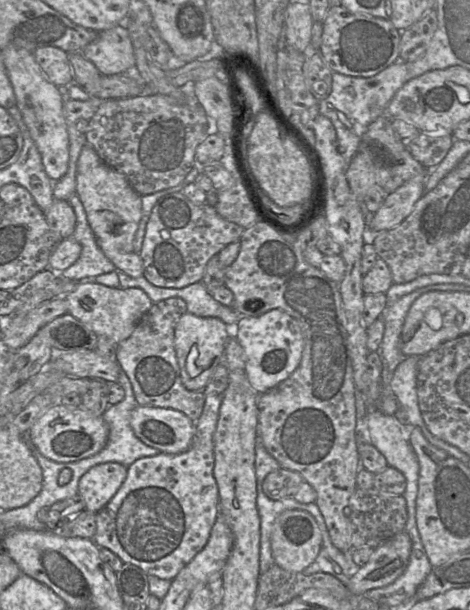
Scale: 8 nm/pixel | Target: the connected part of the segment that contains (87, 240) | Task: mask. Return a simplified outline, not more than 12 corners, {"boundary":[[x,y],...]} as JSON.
{"boundary":[[77,194],[68,199],[76,215],[71,238],[82,252],[59,276],[91,281],[116,270],[97,245]]}

